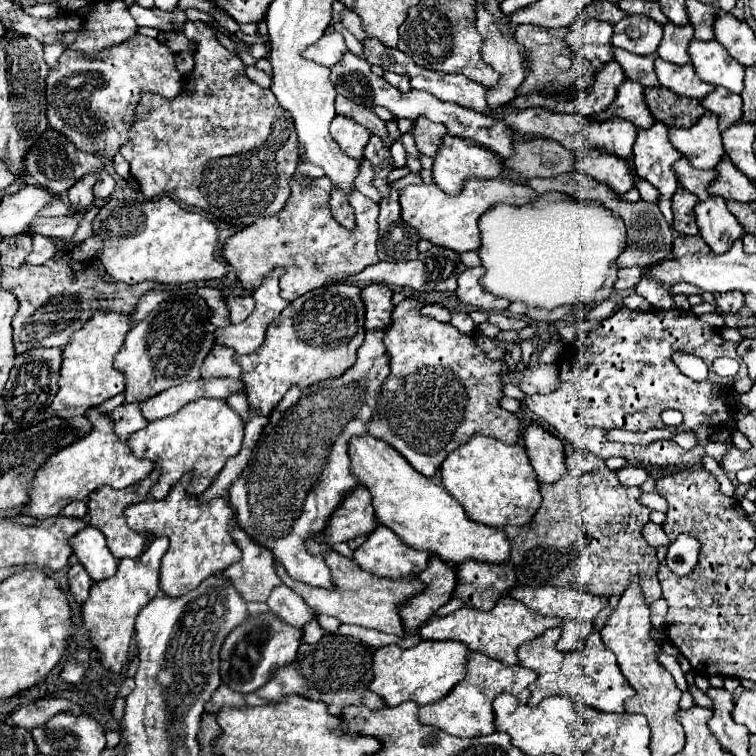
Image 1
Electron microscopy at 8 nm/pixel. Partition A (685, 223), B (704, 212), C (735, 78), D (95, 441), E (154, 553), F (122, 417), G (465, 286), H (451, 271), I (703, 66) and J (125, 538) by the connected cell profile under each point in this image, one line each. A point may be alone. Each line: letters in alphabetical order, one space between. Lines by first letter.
A
B
C I
D
E
F
G
H
J

